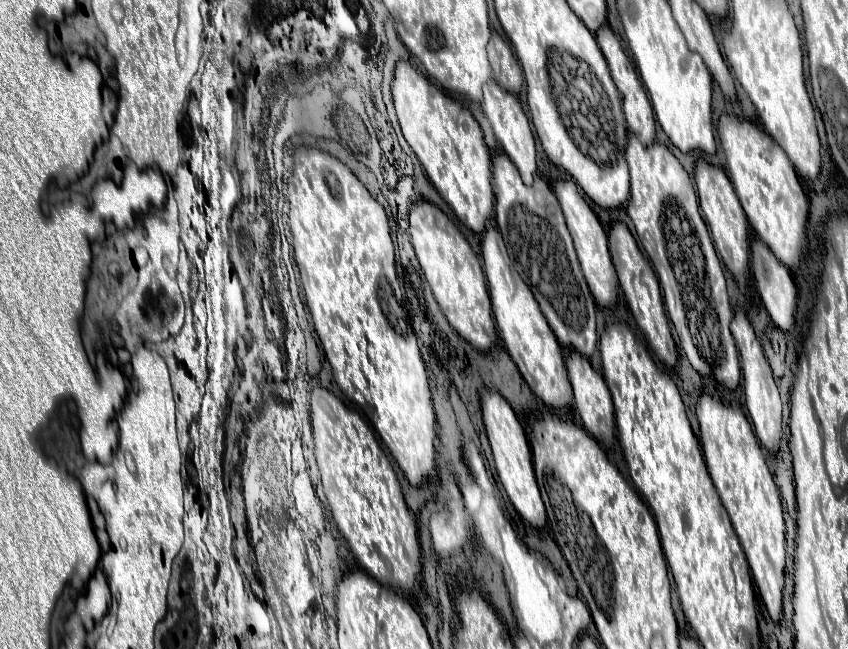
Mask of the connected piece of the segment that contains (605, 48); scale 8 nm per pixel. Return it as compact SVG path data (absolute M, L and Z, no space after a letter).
M604 24L604 26L598 30L596 42L598 42L598 46L600 46L600 50L602 50L602 54L604 54L606 62L608 62L612 80L614 80L616 88L620 90L620 94L622 94L622 110L624 110L624 116L626 116L628 130L630 130L632 134L636 134L644 146L650 146L650 144L654 142L654 126L656 126L656 122L654 122L654 110L650 110L648 94L646 94L646 90L644 90L644 86L642 86L638 74L636 74L636 68L634 68L632 60L626 56L626 52L622 50L618 38L614 36L614 32L610 30L608 24Z

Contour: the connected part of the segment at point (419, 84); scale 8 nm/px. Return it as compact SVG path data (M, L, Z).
M398 62L396 66L392 98L402 134L424 166L428 180L434 184L444 202L454 210L456 218L472 232L482 234L494 210L494 192L490 152L484 144L478 122L468 108L440 92L408 62Z

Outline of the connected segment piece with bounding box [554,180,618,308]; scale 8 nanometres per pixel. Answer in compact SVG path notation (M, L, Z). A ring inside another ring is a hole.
M562 180L556 182L554 184L554 194L556 194L556 198L558 198L560 206L562 206L564 216L566 216L566 224L568 224L568 230L572 234L574 248L576 248L576 254L578 254L586 284L588 284L596 304L602 306L602 308L610 308L618 298L618 280L616 280L616 270L614 270L614 264L612 264L612 256L608 252L606 232L604 232L602 224L598 222L596 214L584 202L584 198L578 192L574 182L562 182Z

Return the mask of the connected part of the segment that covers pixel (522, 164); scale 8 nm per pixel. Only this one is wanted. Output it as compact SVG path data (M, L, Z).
M490 80L486 84L486 90L484 90L482 110L492 124L494 136L500 142L502 150L508 154L508 158L518 168L518 172L522 176L522 182L526 182L526 186L530 186L532 178L534 178L534 172L536 172L536 146L534 146L534 136L532 136L532 130L530 130L530 122L528 122L522 106L518 102L518 98L512 96L510 92L504 92L494 80Z

